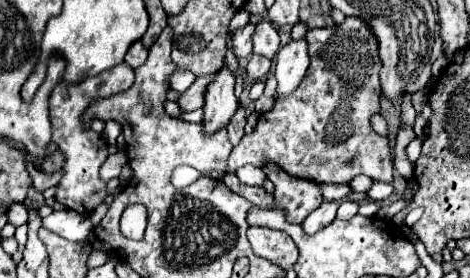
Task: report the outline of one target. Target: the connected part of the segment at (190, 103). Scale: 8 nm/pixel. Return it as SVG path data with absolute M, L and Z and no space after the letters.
M197 77L193 83L191 83L191 87L185 91L185 93L181 93L181 97L179 97L179 107L181 107L181 111L195 111L195 109L201 109L201 105L203 105L203 93L205 93L205 83L207 81L211 81L213 77Z

